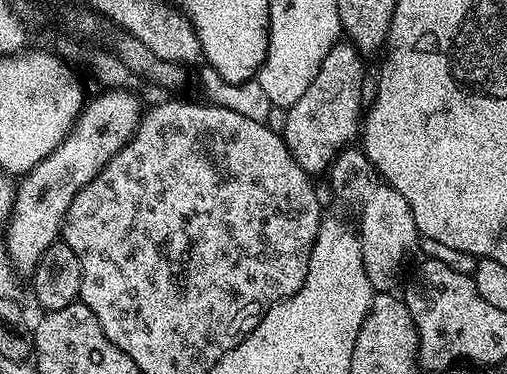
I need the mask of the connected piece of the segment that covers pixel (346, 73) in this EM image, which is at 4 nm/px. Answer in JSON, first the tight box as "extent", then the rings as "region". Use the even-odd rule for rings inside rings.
{"extent":[281,41,365,177],"region":[[[340,41],[325,53],[325,61],[321,61],[321,69],[317,69],[317,77],[309,81],[309,89],[291,107],[286,108],[287,120],[281,126],[281,134],[289,153],[305,169],[307,174],[315,177],[318,171],[326,172],[330,168],[332,161],[339,155],[344,147],[354,144],[361,131],[361,116],[365,111],[365,99],[363,103],[363,59],[358,47],[350,41]]]}

